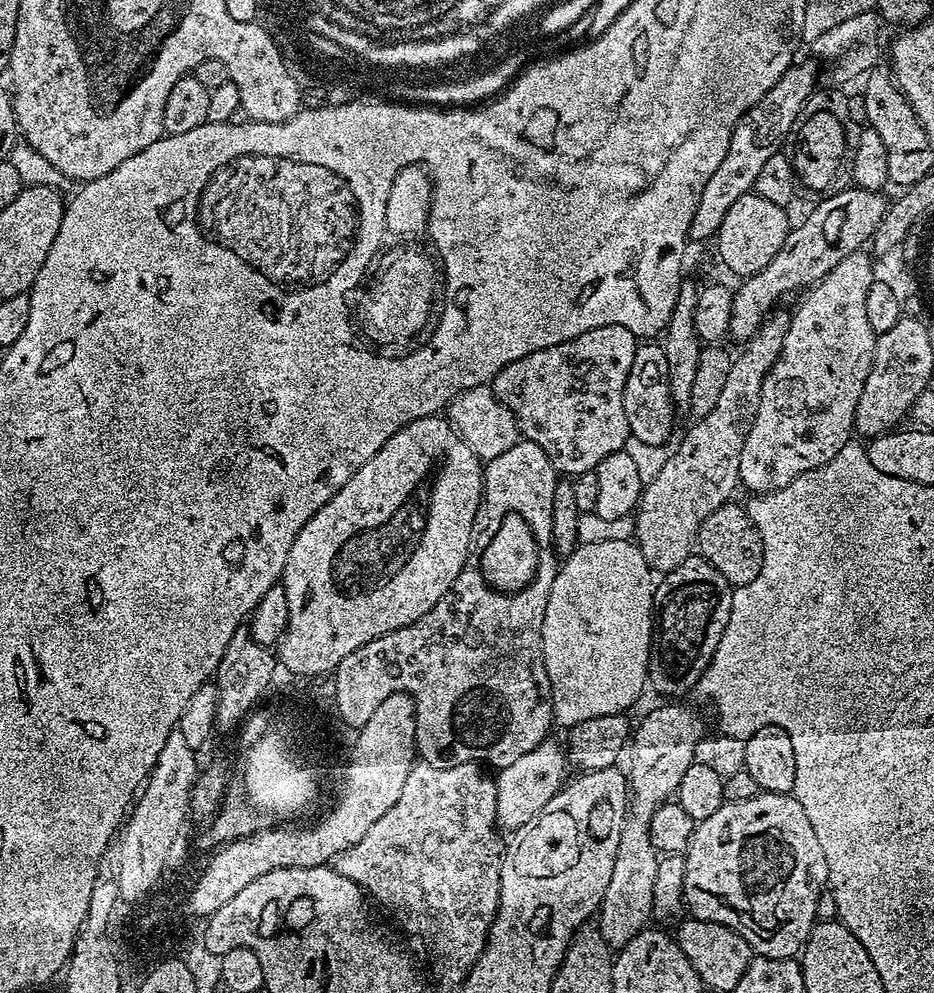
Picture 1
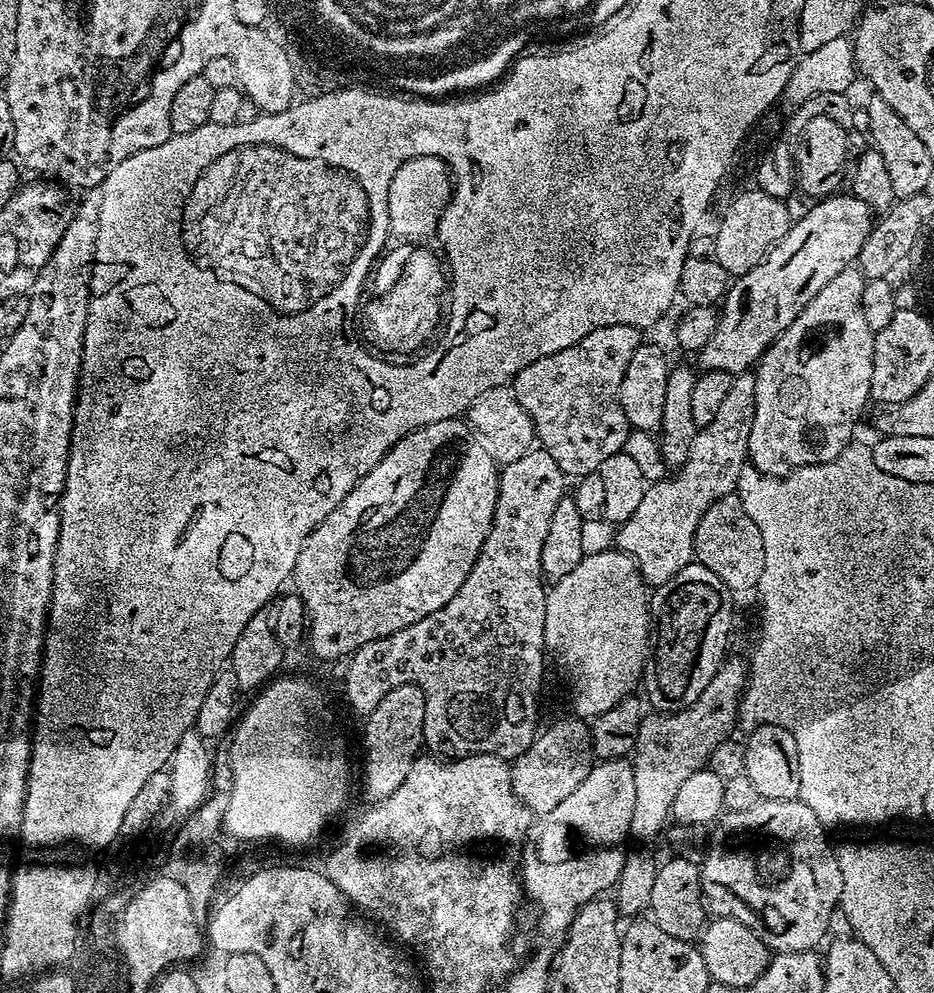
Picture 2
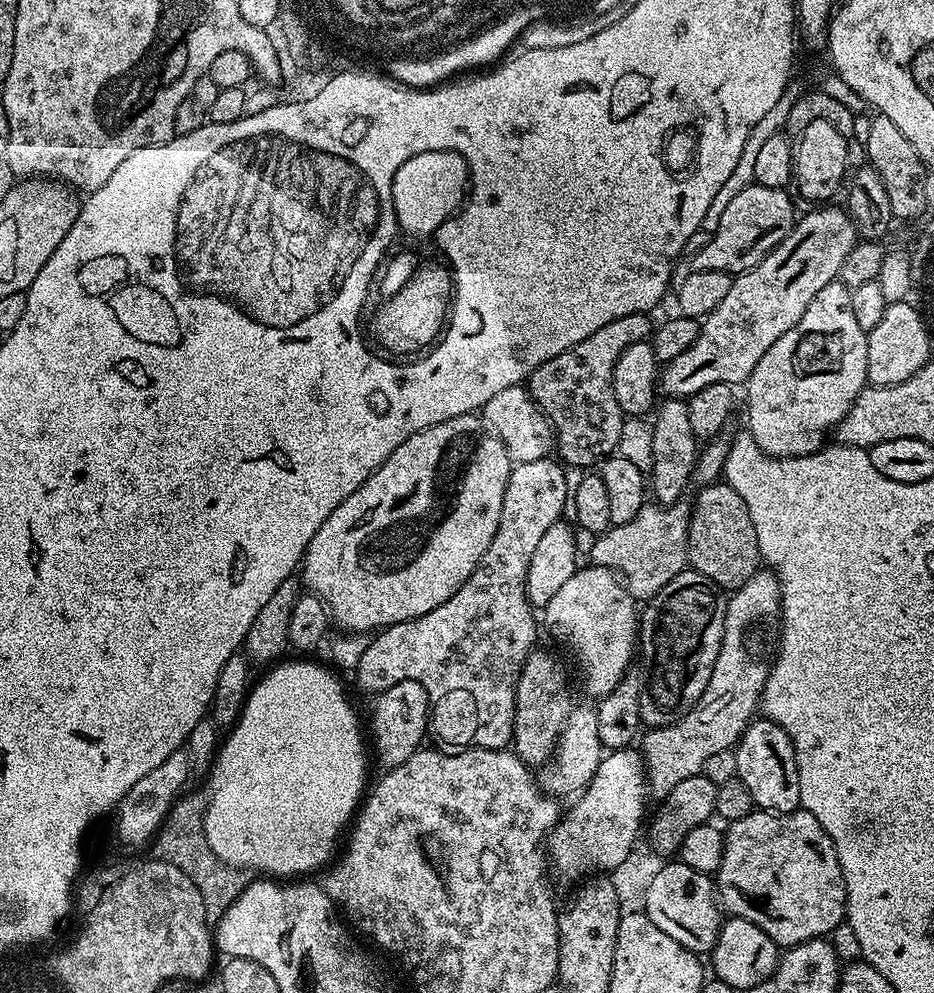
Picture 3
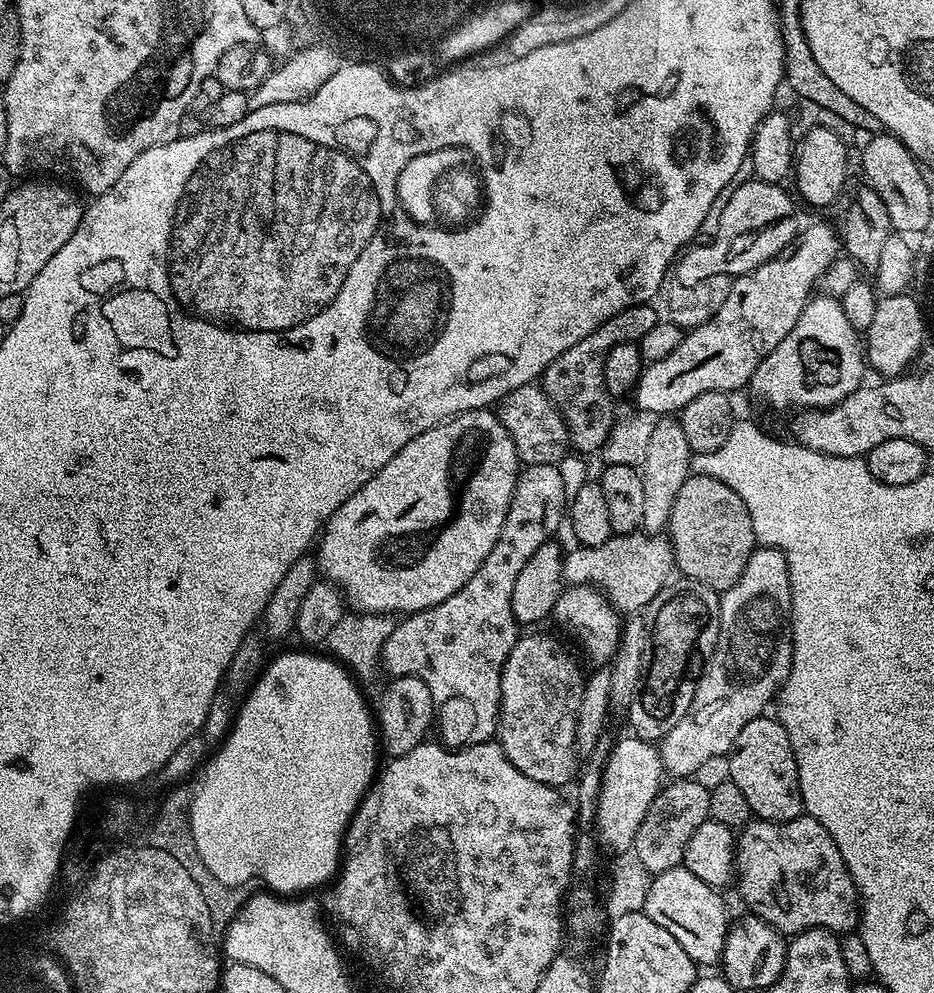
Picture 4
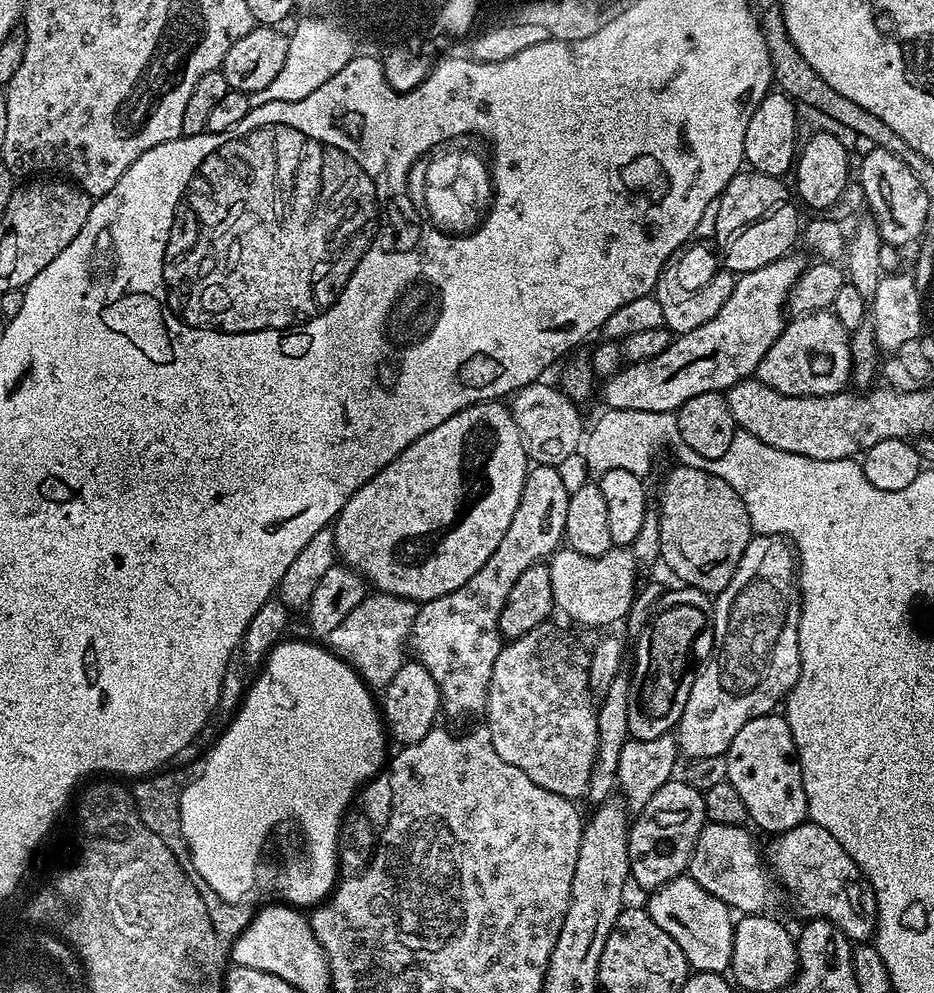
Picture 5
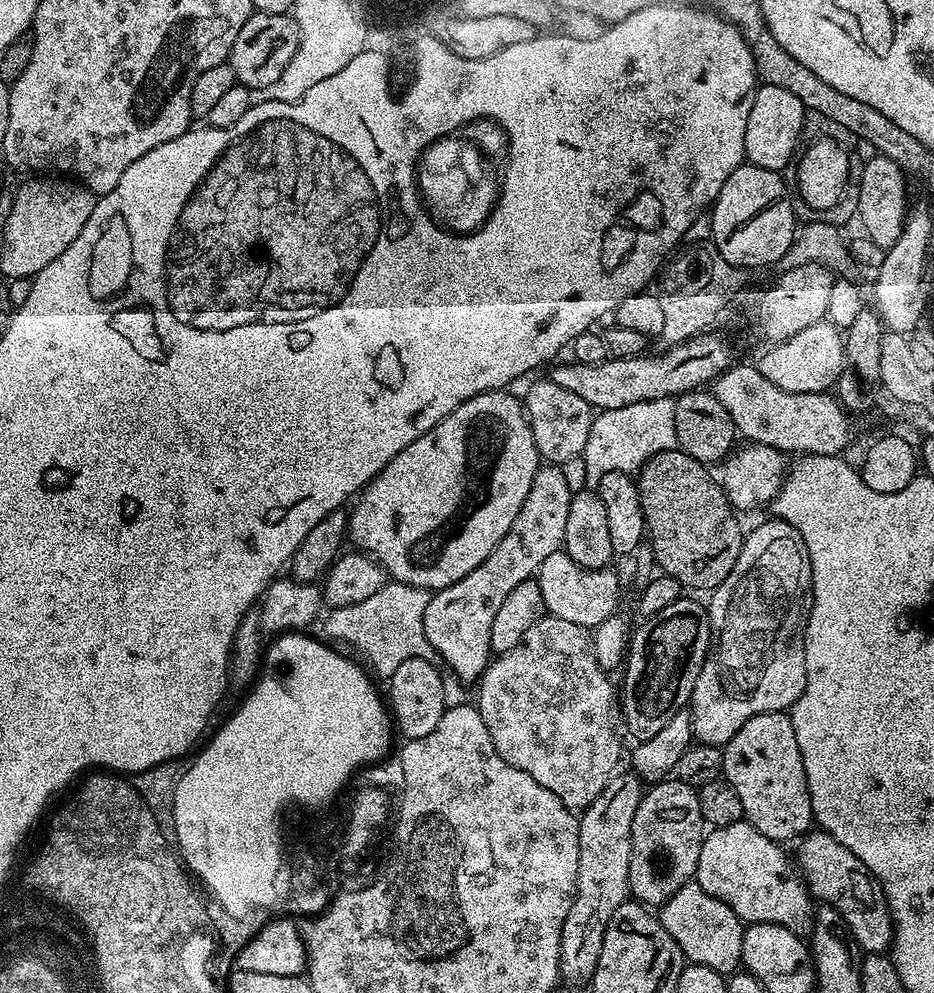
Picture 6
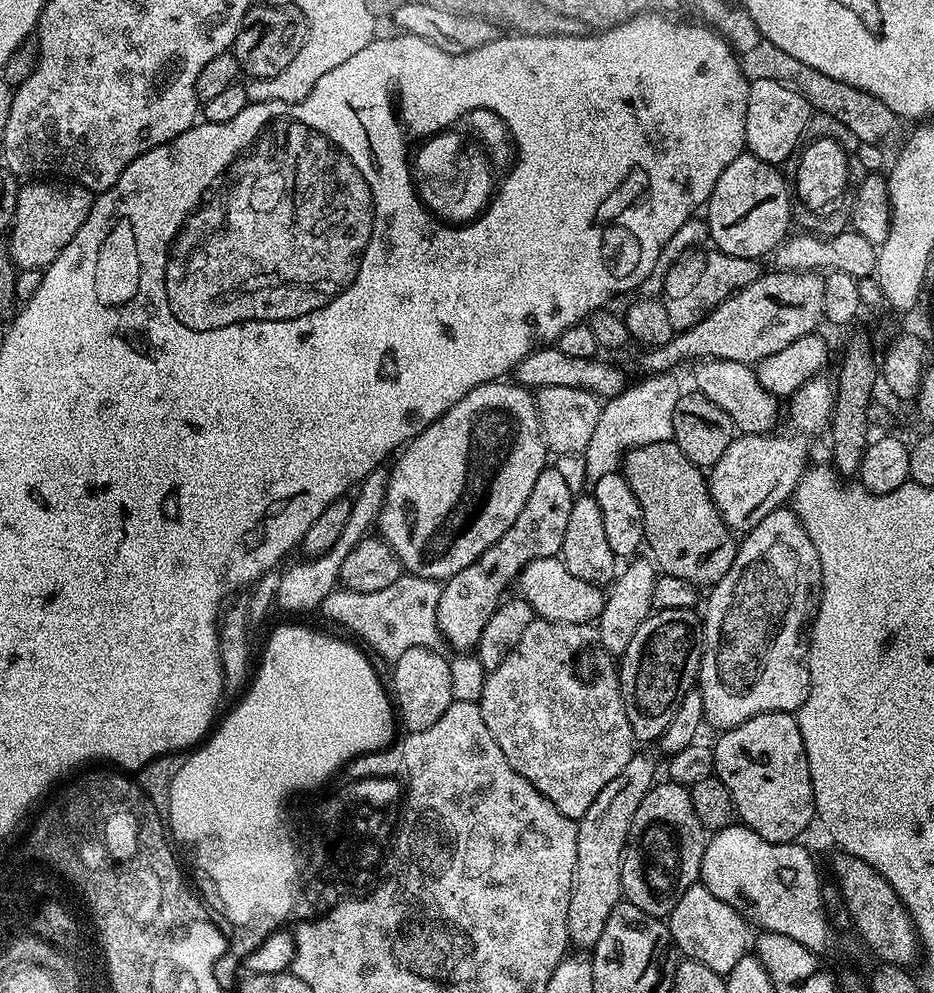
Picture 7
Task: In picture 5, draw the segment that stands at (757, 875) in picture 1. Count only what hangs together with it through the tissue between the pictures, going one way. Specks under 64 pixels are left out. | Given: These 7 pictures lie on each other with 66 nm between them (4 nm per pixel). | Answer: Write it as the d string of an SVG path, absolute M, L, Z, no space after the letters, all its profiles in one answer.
M805 822L773 835L766 848L766 864L784 883L794 903L808 920L829 920L853 942L868 942L876 930L876 891L866 886L854 858L842 850L838 838L822 826Z

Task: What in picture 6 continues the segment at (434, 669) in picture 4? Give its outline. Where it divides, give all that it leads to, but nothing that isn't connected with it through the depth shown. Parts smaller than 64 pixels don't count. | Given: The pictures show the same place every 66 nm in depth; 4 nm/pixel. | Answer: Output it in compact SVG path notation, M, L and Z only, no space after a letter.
M545 463L534 474L530 494L526 494L526 502L522 502L518 518L514 518L502 542L490 550L490 558L486 558L482 566L474 566L466 578L458 578L454 586L431 593L425 612L426 638L433 653L448 663L449 670L458 679L479 681L494 656L490 646L490 629L494 626L494 617L498 615L502 602L506 602L510 590L514 590L518 582L533 579L550 554L563 549L572 494L569 486L566 486L562 468Z

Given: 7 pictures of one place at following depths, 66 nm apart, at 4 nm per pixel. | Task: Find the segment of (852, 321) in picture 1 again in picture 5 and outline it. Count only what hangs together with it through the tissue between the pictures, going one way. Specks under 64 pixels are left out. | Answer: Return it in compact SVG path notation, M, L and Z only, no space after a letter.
M830 310L810 312L789 319L774 346L766 350L754 376L787 396L829 396L845 391L852 375L849 332Z

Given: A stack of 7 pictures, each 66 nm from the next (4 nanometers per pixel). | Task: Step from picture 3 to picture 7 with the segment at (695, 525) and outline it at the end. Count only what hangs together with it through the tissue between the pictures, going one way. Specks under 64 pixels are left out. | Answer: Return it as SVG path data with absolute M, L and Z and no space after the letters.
M670 439L628 450L623 457L622 474L630 490L634 490L634 498L638 498L638 506L642 506L644 544L652 551L650 556L655 567L665 576L682 578L697 586L717 584L730 570L730 566L734 566L738 540L732 529L728 527L728 523L720 517L702 469L692 464L690 458L682 454L675 440Z

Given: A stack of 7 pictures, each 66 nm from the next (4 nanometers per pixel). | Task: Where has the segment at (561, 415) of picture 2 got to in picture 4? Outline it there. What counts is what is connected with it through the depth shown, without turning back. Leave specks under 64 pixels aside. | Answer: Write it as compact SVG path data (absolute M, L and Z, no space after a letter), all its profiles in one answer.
M651 303L639 304L614 314L614 318L602 322L602 326L598 326L596 332L582 338L582 342L570 346L570 350L558 354L558 358L554 358L554 362L546 366L542 377L544 393L552 399L554 406L564 416L568 427L569 445L577 453L599 453L607 442L614 423L612 416L614 398L604 385L606 354L610 354L610 350L614 350L616 344L640 341L642 334L646 334L662 319L661 313L656 313L652 307Z

